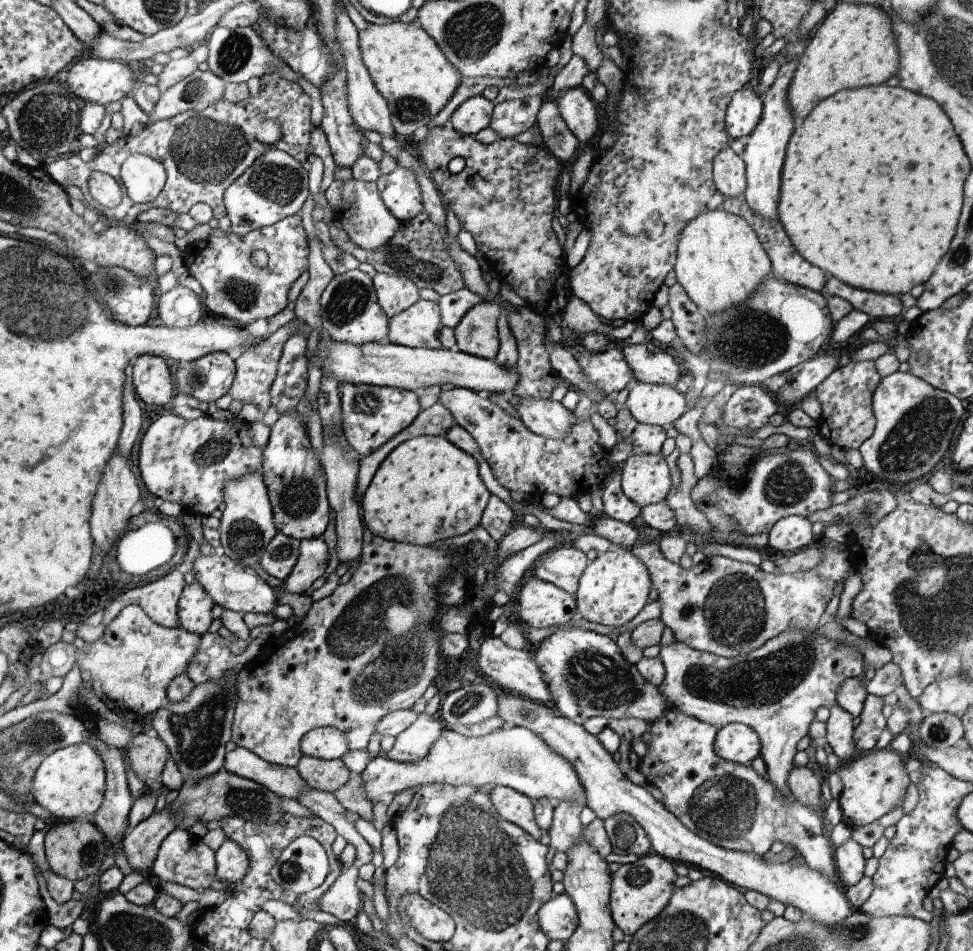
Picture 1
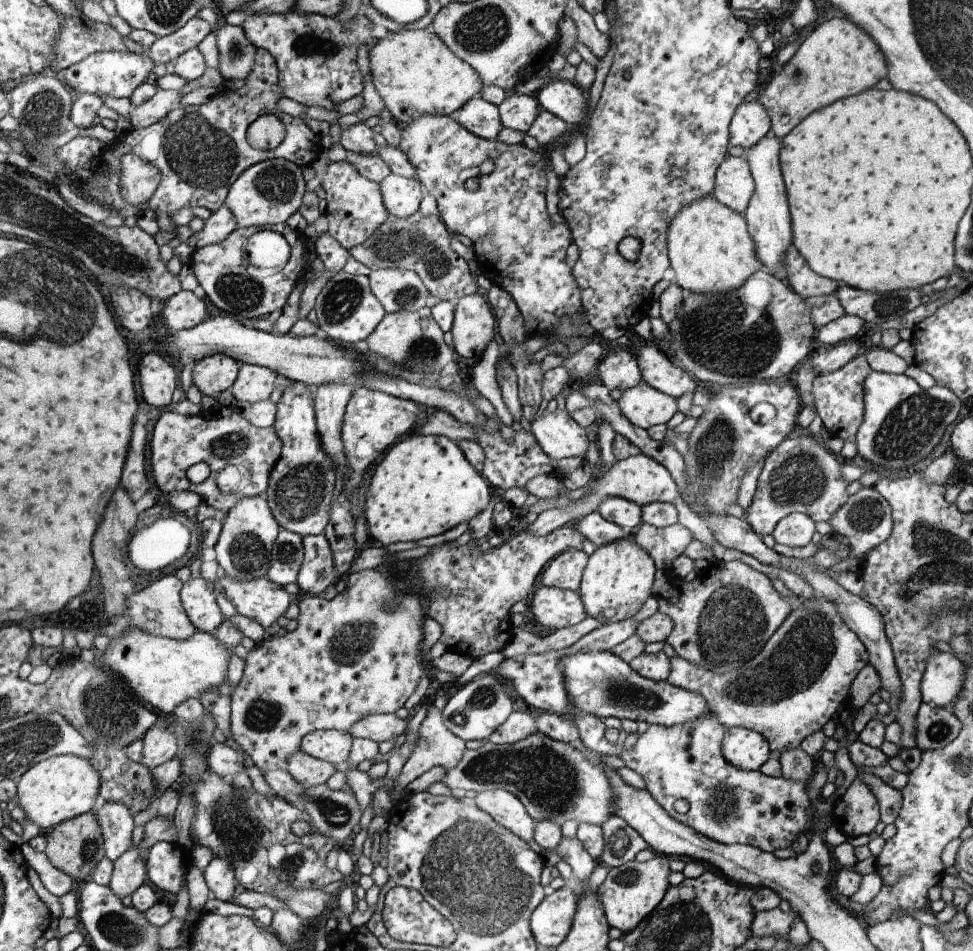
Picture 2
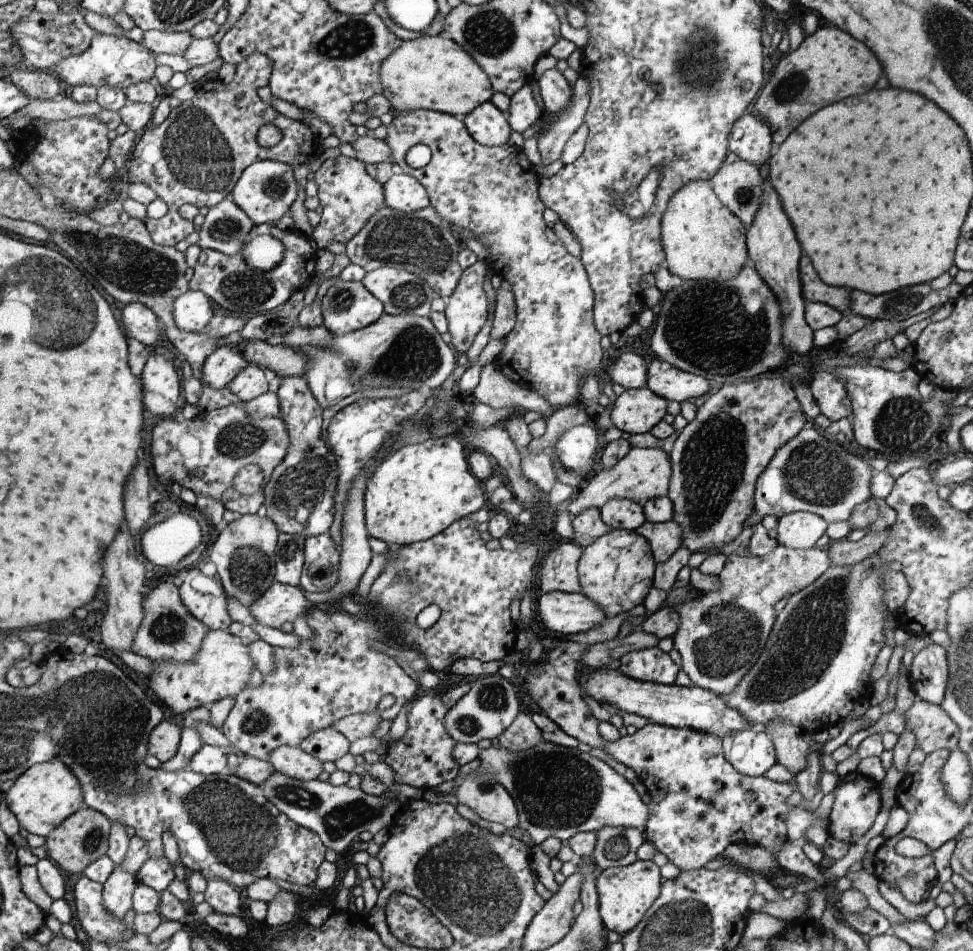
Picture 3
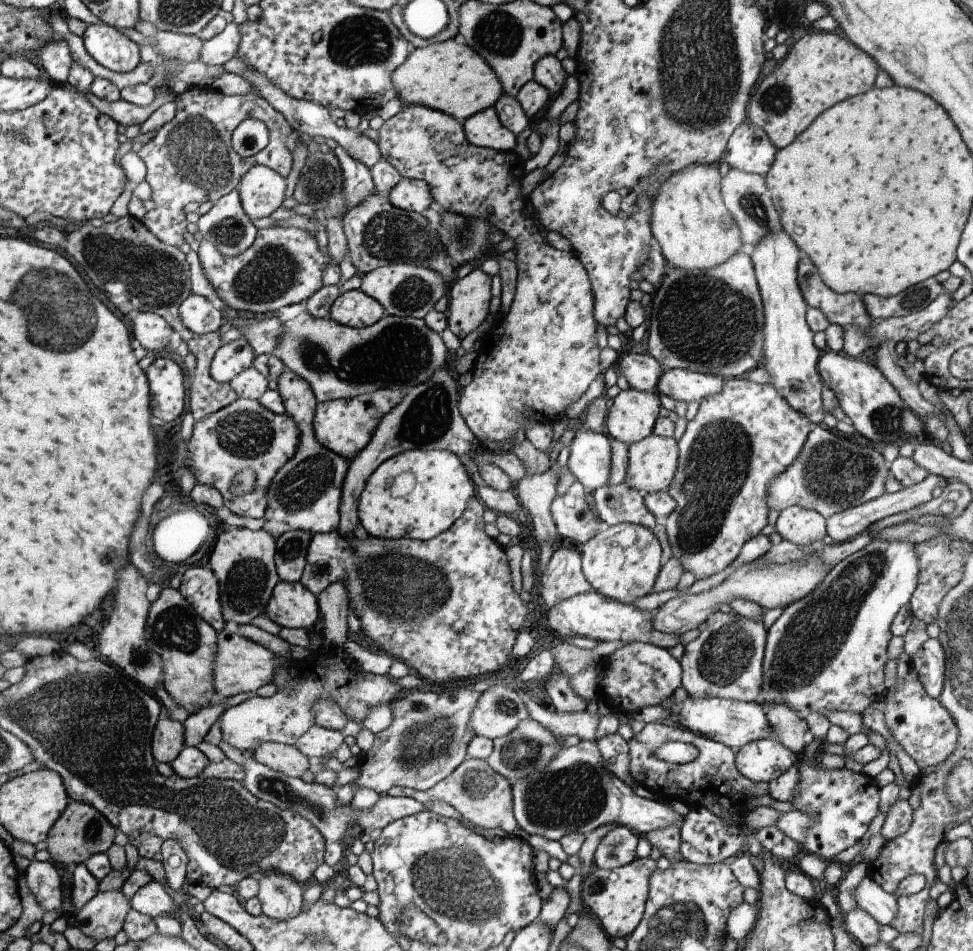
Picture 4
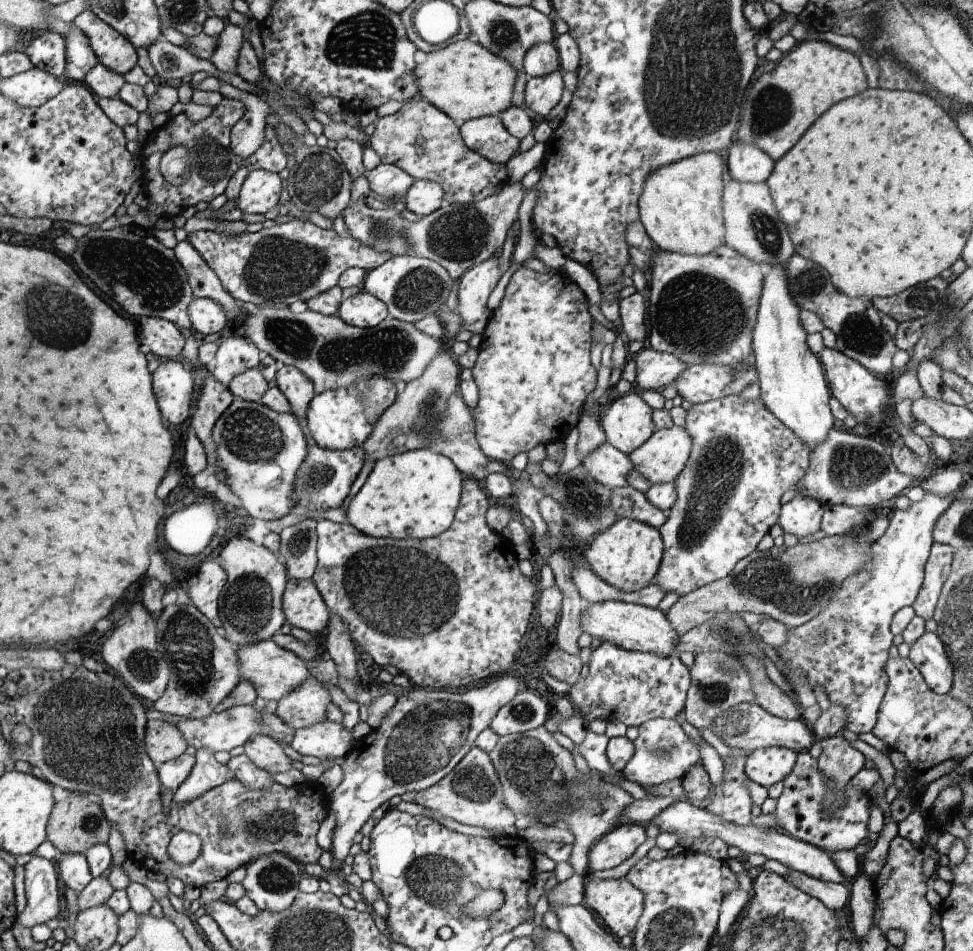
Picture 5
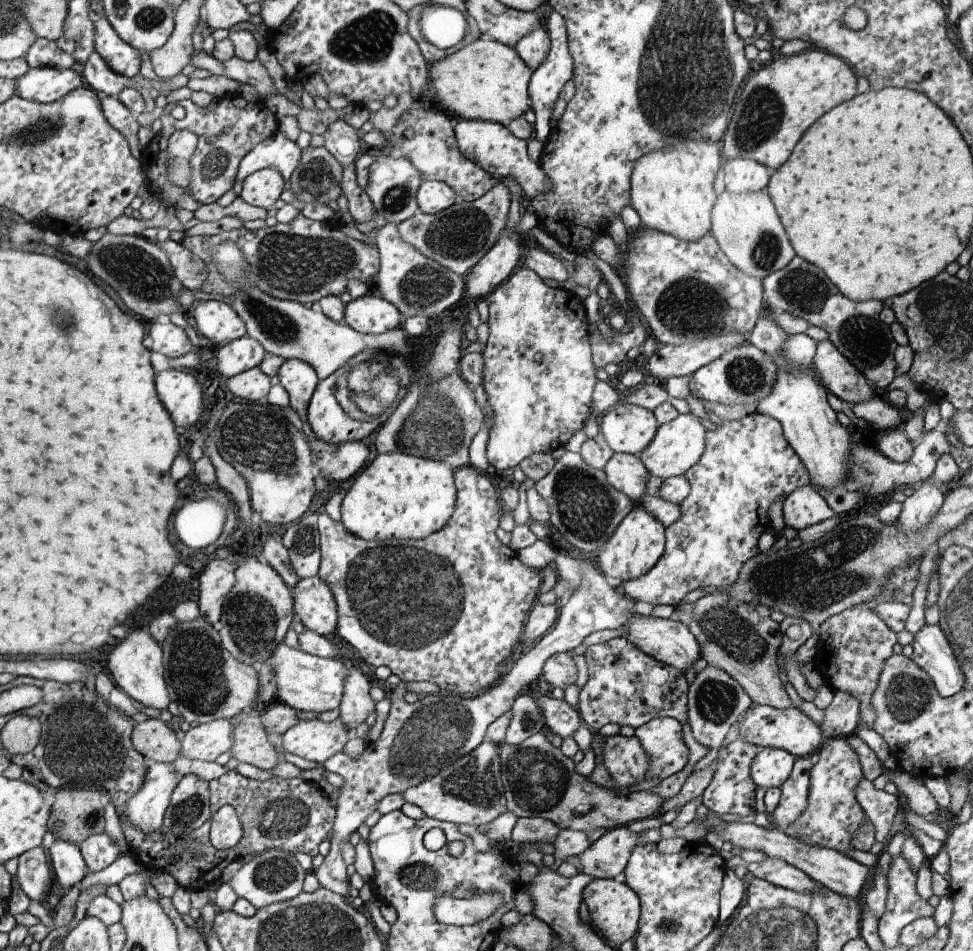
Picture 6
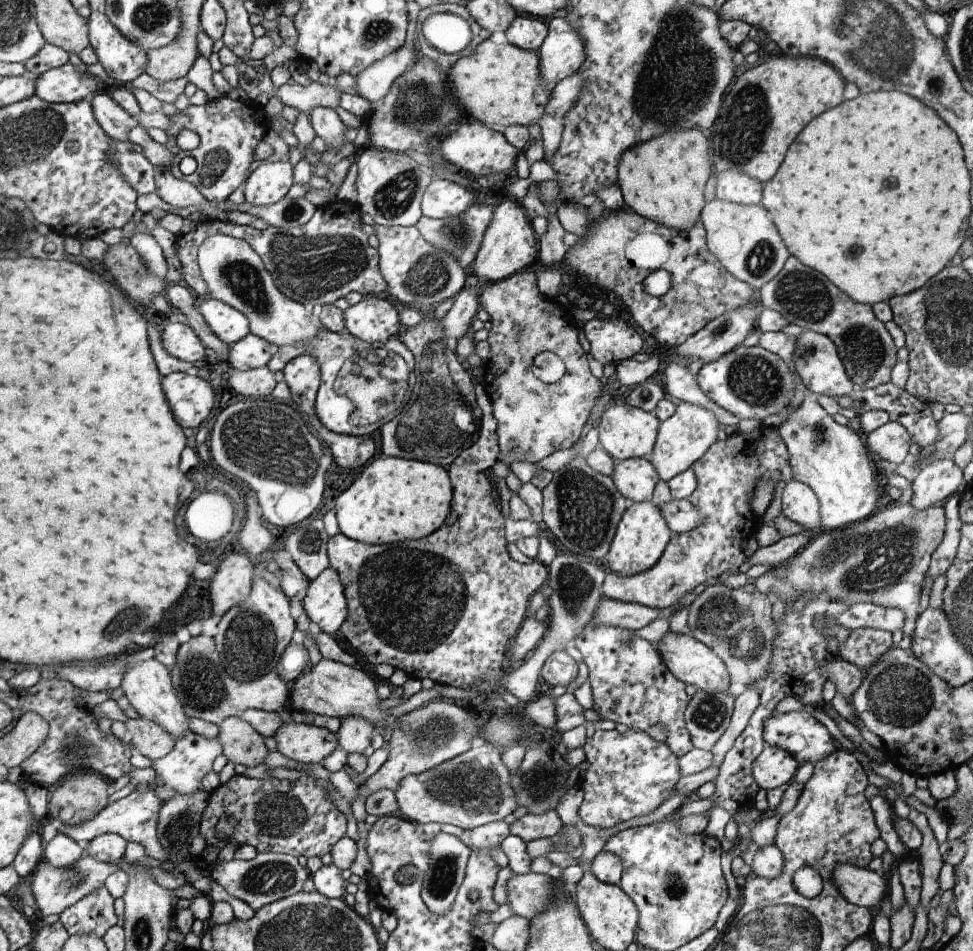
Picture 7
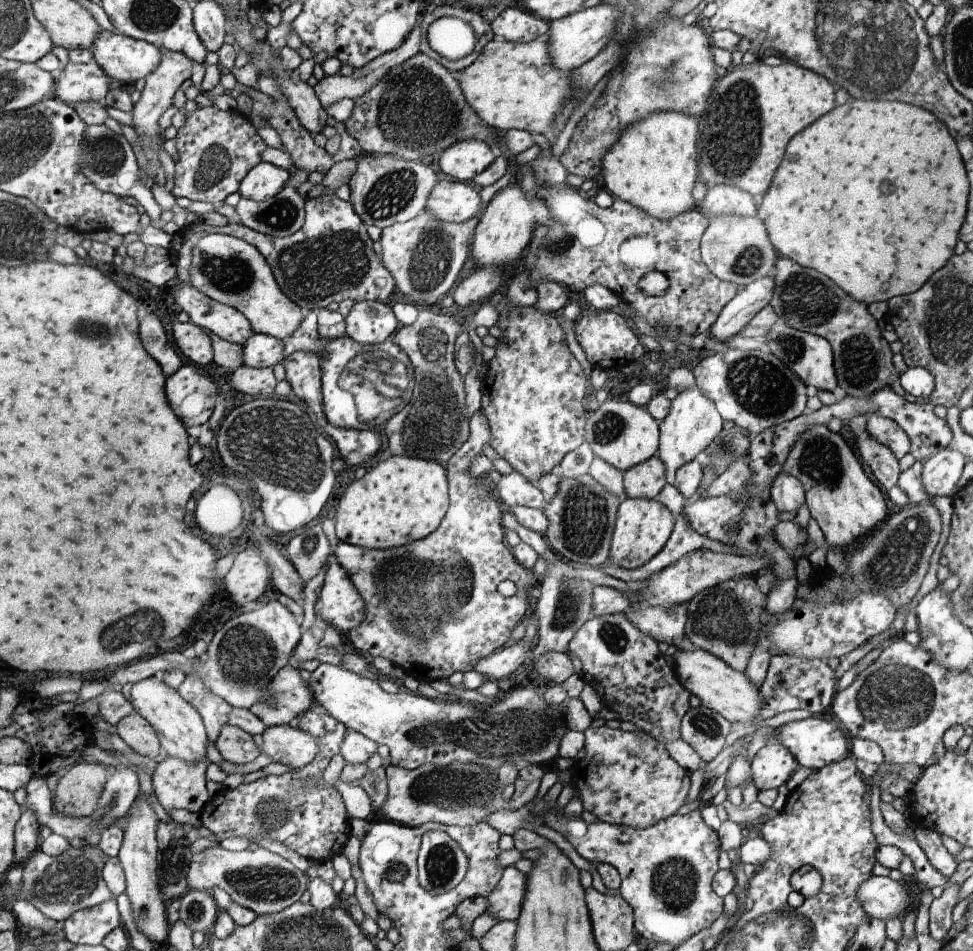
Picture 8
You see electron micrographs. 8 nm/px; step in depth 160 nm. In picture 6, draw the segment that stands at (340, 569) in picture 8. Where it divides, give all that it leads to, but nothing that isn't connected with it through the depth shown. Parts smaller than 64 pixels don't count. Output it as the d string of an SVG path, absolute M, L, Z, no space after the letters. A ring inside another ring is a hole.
M318 575L300 579L295 590L296 614L306 629L322 636L338 628L338 603L331 587Z

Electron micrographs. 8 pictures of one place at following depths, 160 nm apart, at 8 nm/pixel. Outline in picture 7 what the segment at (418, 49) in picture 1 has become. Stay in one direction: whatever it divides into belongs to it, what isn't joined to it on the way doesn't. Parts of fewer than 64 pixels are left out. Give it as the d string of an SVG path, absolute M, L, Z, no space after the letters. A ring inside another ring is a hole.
M491 39L479 43L470 56L462 56L448 68L448 82L471 120L496 128L538 123L551 95L541 81L537 52L510 43L496 44Z

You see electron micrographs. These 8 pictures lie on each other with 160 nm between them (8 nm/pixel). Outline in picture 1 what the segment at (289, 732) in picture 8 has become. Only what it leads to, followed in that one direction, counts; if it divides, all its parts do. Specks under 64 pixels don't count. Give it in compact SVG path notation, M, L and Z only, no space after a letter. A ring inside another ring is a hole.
M319 727L310 730L300 742L303 755L318 759L338 760L348 752L348 741L343 731L332 727Z

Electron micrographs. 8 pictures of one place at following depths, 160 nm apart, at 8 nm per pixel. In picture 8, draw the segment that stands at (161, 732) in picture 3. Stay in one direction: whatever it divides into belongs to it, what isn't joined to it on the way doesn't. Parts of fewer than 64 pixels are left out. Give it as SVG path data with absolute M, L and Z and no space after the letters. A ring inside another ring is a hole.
M134 710L117 722L116 726L118 734L134 752L155 760L161 758L160 738L158 738L155 727L143 715Z

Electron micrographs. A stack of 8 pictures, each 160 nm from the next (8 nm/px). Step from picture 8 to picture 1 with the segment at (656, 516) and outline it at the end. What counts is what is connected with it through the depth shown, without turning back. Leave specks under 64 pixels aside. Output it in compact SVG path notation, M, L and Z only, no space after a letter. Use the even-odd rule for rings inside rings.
M619 547L600 553L584 570L574 595L579 618L590 622L620 628L632 621L647 605L653 586L648 568L632 554L630 549Z

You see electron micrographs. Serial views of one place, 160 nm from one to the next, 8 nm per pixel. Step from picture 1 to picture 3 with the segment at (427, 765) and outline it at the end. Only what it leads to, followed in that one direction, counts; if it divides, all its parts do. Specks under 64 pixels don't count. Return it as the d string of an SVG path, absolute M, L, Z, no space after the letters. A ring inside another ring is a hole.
M542 738L536 746L525 751L511 751L494 743L489 748L482 749L477 758L480 760L479 770L492 774L512 794L519 809L519 827L530 834L536 845L541 845L548 837L556 837L562 841L579 832L597 833L607 826L634 827L642 832L646 829L649 807L636 793L633 785L604 761L589 753Z

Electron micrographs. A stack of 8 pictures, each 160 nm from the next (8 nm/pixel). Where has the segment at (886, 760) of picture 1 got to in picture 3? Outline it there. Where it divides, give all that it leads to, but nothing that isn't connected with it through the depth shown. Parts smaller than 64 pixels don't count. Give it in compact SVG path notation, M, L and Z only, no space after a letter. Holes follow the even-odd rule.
M857 770L841 777L835 787L835 801L829 815L828 832L836 840L854 844L875 823L881 811L880 785L865 777Z

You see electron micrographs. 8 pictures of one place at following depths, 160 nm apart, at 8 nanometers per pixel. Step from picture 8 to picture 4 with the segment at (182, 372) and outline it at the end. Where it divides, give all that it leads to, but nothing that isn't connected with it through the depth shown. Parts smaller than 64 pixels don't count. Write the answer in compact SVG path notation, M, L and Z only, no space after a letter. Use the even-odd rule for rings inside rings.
M154 358L147 368L148 382L151 382L152 414L172 422L186 408L186 388L180 366L170 358Z

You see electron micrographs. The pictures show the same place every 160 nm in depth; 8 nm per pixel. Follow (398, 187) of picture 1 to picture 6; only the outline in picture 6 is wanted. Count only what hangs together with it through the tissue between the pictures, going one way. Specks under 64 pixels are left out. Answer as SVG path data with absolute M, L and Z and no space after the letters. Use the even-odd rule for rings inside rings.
M423 181L416 200L422 213L436 214L452 206L458 200L458 196L445 182Z

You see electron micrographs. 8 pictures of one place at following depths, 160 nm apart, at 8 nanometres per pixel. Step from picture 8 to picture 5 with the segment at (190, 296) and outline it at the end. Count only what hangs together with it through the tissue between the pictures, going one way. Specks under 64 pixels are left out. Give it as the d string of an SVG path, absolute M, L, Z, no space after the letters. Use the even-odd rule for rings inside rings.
M195 297L188 312L192 328L200 334L214 334L226 326L226 311L212 299Z

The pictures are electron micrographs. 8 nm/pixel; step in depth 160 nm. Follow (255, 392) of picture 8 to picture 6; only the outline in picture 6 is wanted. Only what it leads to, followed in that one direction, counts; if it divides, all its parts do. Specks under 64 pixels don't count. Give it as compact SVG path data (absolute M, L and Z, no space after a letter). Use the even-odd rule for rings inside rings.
M255 367L229 378L226 382L228 390L251 403L258 402L271 392L270 377L266 376L260 367Z

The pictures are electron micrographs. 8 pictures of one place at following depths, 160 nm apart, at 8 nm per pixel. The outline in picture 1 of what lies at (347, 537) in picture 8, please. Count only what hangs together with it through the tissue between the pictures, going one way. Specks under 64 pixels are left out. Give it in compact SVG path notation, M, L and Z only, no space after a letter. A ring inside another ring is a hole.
M423 435L400 444L386 456L382 465L378 468L376 474L374 474L370 486L366 488L366 492L364 492L364 497L360 500L360 504L362 507L363 525L367 527L372 534L391 542L428 547L430 544L434 544L434 542L446 540L447 538L452 538L454 536L460 536L461 534L466 534L473 528L476 528L476 526L482 522L484 510L487 508L490 500L490 492L486 490L484 482L480 480L478 466L476 466L476 460L474 460L472 456L469 456L466 452L460 450L458 446L452 444L452 442L444 436Z

